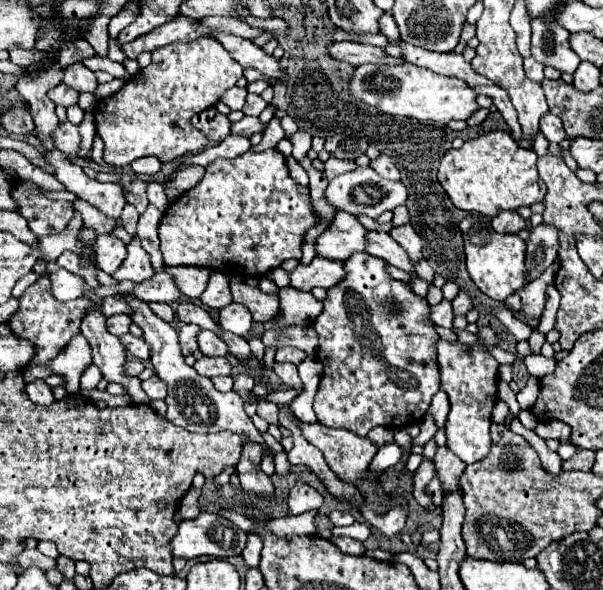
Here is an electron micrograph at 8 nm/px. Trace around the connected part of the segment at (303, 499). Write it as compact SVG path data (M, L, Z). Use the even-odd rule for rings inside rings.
M297 480L289 492L289 514L301 514L305 510L319 508L321 504L323 496L303 480Z

